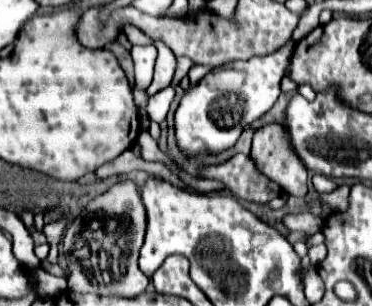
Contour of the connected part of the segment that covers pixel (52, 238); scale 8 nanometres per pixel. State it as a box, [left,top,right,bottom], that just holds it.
[43,216,67,263]

